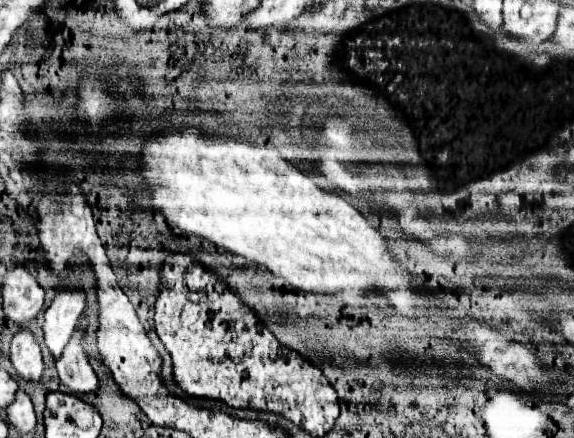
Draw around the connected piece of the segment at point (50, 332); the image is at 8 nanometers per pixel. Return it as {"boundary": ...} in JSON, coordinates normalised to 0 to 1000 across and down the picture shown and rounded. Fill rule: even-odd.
{"boundary":[[[105,664],[77,715],[77,779],[94,820],[108,811],[108,797],[122,779],[129,747],[143,719],[150,692],[146,664]]]}

